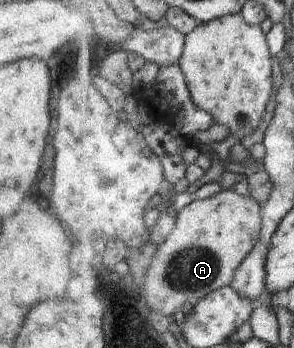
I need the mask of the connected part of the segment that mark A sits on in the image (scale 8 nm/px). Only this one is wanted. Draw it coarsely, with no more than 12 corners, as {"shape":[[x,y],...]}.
{"shape":[[234,188],[178,213],[146,275],[168,317],[232,285],[264,206]]}

